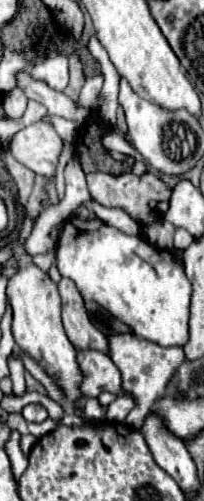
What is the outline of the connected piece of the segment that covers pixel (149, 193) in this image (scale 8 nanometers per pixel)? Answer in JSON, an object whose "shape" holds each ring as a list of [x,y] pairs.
{"shape":[[[97,171],[97,173],[89,173],[87,175],[87,185],[89,185],[89,193],[95,201],[103,203],[105,207],[115,207],[115,209],[123,209],[125,213],[129,213],[137,223],[141,225],[149,225],[149,223],[155,223],[159,219],[157,211],[149,207],[149,201],[163,201],[167,199],[165,195],[169,195],[169,187],[165,181],[161,181],[159,175],[155,173],[145,173],[141,177],[133,175],[133,173],[121,173],[121,175],[113,175],[113,173],[103,173],[103,171]]]}

